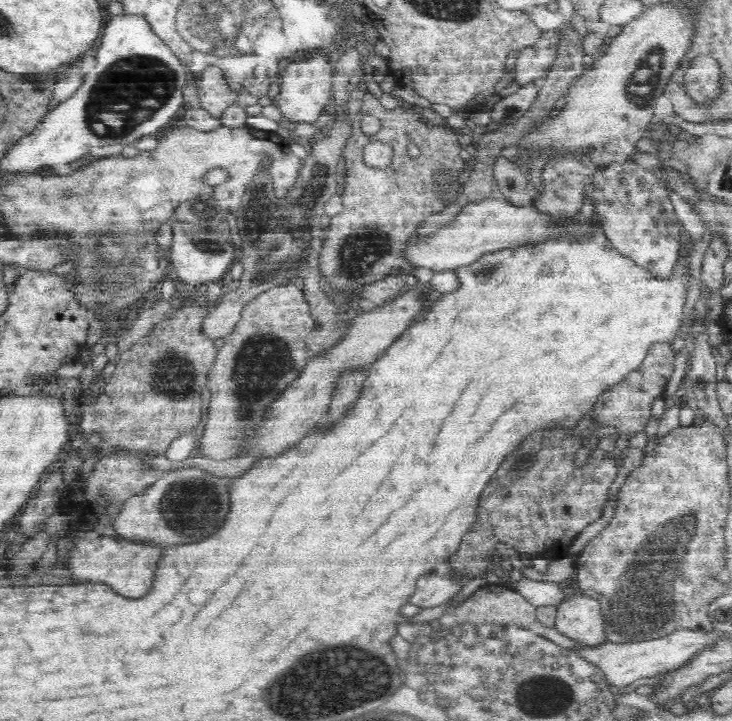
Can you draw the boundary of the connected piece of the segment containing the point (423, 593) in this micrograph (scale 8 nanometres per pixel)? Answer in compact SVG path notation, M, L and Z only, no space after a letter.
M424 574L418 578L410 604L420 608L432 608L453 598L462 588L462 578L450 578L440 574Z

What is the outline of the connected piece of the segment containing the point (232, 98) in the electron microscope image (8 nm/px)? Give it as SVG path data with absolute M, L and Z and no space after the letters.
M216 65L204 69L197 77L200 92L200 106L214 118L220 119L230 105L237 104L238 92L231 90L231 81L225 78L220 67Z

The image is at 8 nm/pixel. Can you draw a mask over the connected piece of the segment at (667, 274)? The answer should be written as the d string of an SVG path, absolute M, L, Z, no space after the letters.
M633 160L599 167L596 173L590 175L588 184L592 186L590 200L594 205L594 214L603 222L599 226L612 246L638 266L649 270L656 279L668 280L674 276L682 255L681 223L664 184Z

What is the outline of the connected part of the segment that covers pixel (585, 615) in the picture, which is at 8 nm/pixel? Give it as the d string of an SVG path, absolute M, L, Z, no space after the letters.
M579 591L557 606L555 629L584 647L607 641L600 603Z

